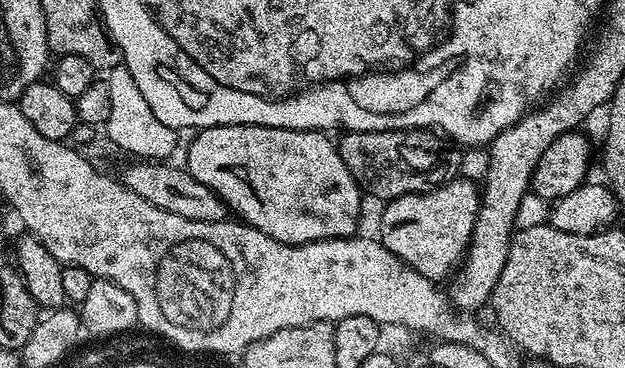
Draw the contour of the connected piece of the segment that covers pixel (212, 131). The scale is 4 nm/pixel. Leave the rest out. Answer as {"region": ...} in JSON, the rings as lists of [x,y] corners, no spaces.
{"region":[[[213,125],[210,129],[200,130],[196,134],[197,137],[189,145],[189,154],[183,160],[184,168],[189,170],[191,175],[195,175],[195,179],[199,179],[199,183],[204,183],[206,187],[211,187],[211,191],[215,191],[215,195],[219,195],[219,199],[223,199],[226,206],[230,210],[233,209],[238,218],[244,224],[255,227],[259,231],[263,231],[263,235],[271,235],[271,239],[275,239],[279,243],[287,243],[288,245],[306,245],[312,241],[326,241],[327,239],[335,239],[336,237],[351,237],[358,232],[357,220],[361,217],[361,197],[363,198],[363,190],[357,184],[357,180],[351,175],[351,171],[347,171],[347,167],[343,163],[343,159],[339,155],[336,144],[331,140],[328,141],[324,132],[308,129],[307,131],[299,131],[298,129],[280,129],[279,127],[259,127],[258,125]]]}

